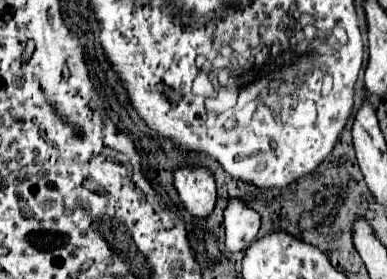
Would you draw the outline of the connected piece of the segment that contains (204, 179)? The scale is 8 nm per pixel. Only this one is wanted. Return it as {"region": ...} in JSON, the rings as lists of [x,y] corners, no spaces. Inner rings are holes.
{"region":[[[181,165],[175,169],[175,187],[185,209],[195,217],[207,217],[215,207],[215,179],[211,169],[203,165]]]}

